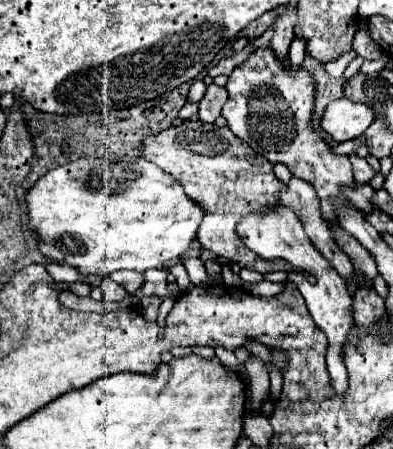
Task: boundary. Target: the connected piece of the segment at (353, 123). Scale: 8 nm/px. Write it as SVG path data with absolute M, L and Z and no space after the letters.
M341 97L327 105L319 125L325 135L329 135L335 143L341 143L363 135L373 119L375 115L367 105L351 103L349 99Z

